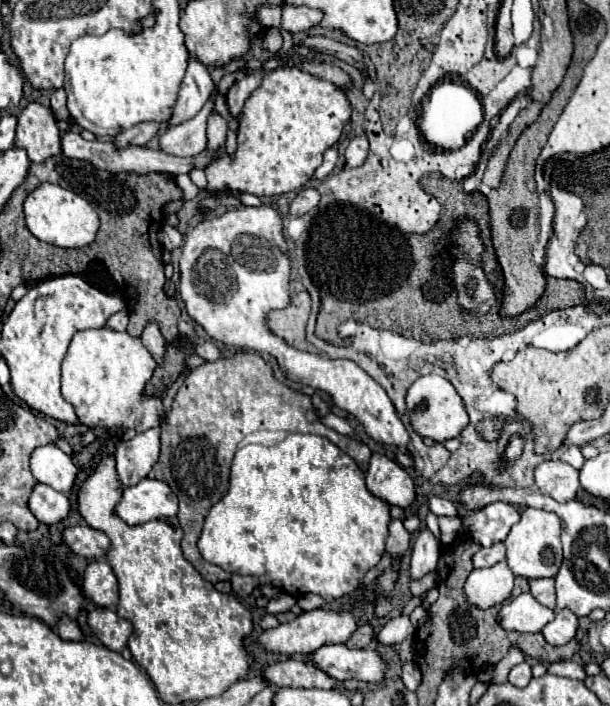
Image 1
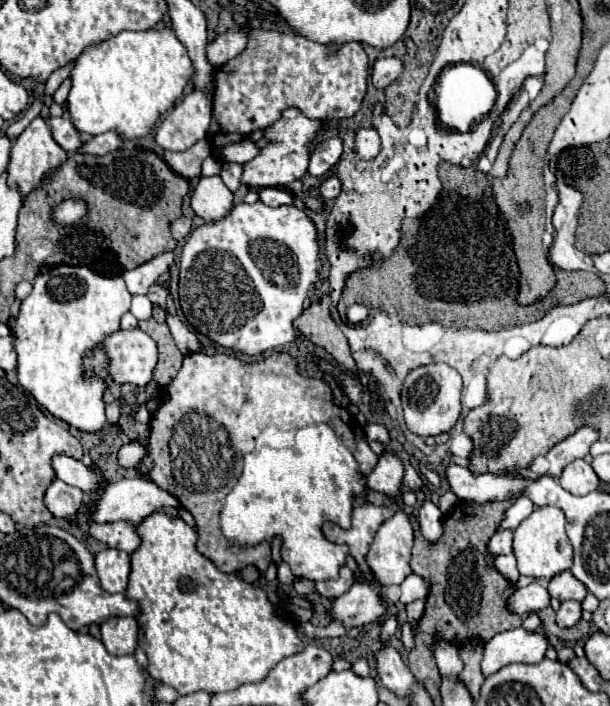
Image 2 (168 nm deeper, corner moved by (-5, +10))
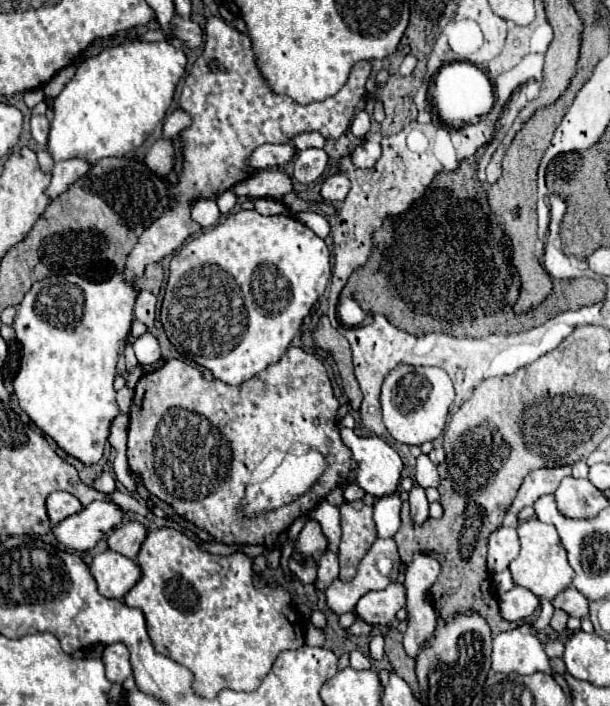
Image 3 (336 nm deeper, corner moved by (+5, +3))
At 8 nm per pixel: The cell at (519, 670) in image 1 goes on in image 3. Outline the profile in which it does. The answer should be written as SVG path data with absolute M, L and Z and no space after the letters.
M521 628L501 632L493 638L493 654L491 654L491 670L503 674L533 674L545 672L554 676L550 659L539 638L531 632L523 632Z

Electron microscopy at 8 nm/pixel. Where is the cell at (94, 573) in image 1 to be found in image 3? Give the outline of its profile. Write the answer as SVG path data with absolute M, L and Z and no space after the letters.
M105 550L103 554L95 556L89 570L97 582L99 592L105 598L117 600L121 600L141 576L135 560L129 560L123 554L111 550Z

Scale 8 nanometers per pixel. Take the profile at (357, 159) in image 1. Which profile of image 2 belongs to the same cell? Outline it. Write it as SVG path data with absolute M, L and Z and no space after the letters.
M359 129L357 137L355 137L355 145L357 145L359 157L365 161L371 161L377 157L377 153L381 149L379 133L375 129Z

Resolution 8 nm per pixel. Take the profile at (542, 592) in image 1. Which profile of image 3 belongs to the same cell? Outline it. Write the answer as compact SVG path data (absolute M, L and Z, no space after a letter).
M567 586L563 592L559 592L553 598L555 608L565 610L569 616L575 616L575 618L583 618L589 612L587 604L589 604L589 600L585 596L581 596L581 592L577 592L577 588L573 588L573 586Z

